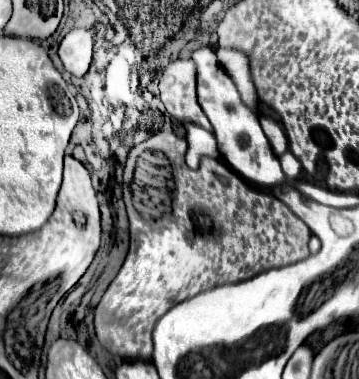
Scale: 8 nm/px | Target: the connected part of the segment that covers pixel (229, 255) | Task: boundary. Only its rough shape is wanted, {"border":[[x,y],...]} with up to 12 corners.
{"border":[[185,138],[169,216],[137,218],[95,334],[151,358],[175,304],[309,256],[309,226]]}

